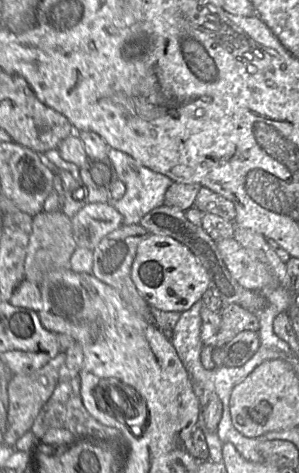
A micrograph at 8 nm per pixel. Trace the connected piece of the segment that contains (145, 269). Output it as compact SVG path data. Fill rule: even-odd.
M152 233L137 247L131 278L150 307L161 311L184 312L200 301L211 287L207 270L188 247L172 237Z

